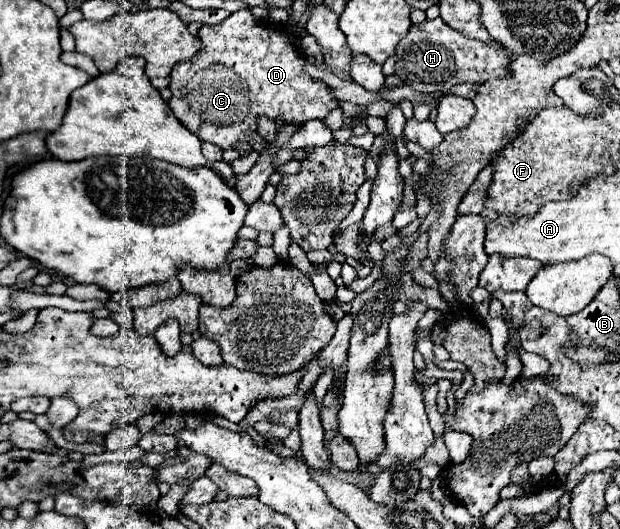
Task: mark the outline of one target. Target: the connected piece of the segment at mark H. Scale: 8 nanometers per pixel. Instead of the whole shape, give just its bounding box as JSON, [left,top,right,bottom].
[396,17,512,93]

